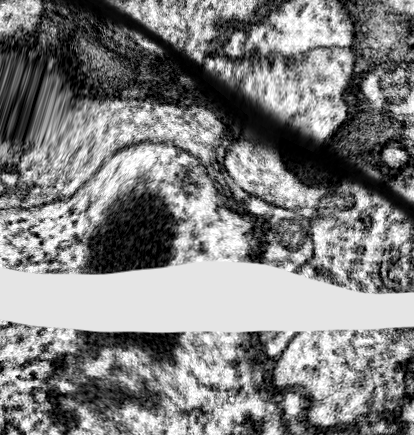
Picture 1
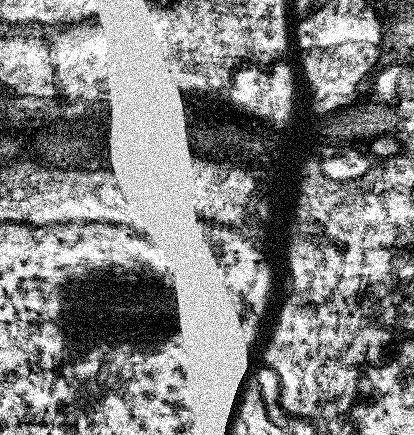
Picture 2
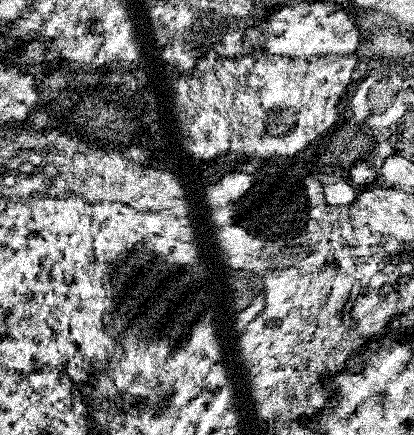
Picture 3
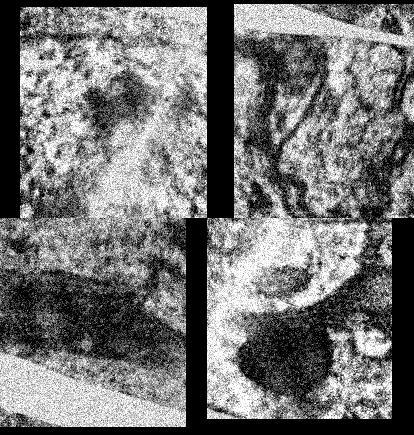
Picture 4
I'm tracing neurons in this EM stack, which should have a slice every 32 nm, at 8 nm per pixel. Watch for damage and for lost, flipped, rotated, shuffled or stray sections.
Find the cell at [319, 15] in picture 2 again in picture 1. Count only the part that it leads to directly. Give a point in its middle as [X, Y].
[309, 21]

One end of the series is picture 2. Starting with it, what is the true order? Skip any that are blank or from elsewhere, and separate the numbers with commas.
2, 1, 3, 4

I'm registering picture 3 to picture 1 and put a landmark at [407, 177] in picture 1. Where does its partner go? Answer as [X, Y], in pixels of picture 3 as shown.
[373, 191]

